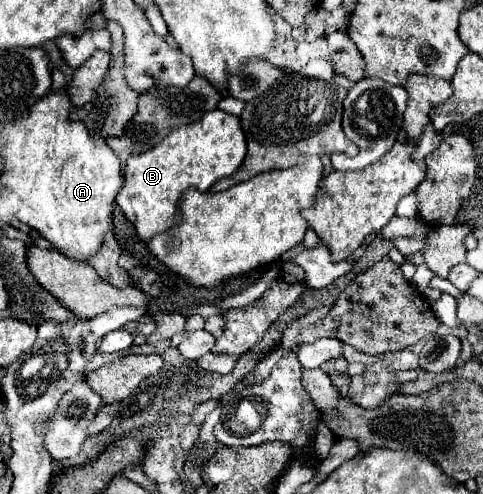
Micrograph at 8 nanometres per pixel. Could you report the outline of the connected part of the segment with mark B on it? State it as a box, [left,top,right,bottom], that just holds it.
[116,109,246,241]

